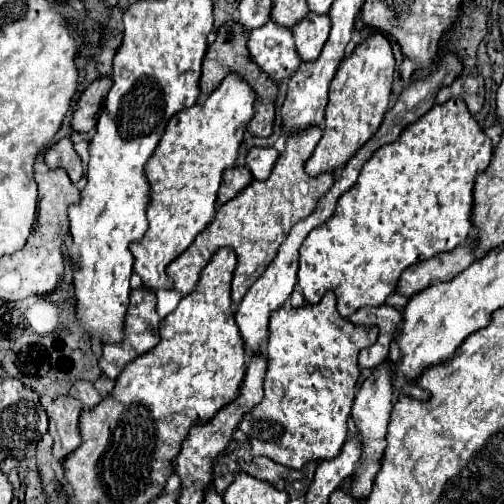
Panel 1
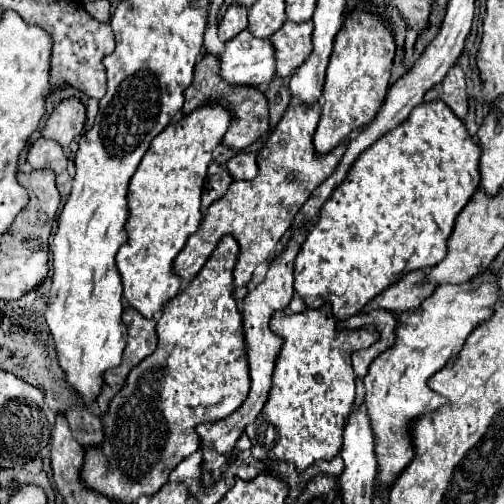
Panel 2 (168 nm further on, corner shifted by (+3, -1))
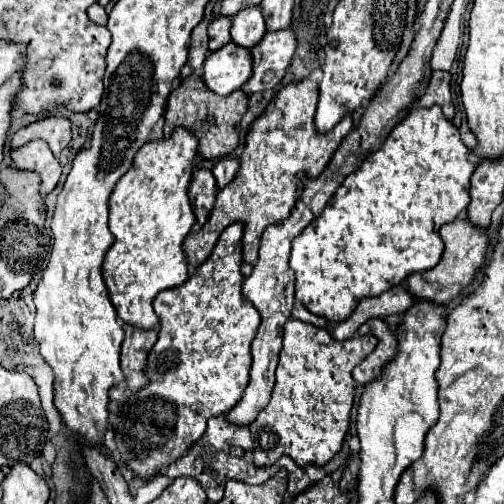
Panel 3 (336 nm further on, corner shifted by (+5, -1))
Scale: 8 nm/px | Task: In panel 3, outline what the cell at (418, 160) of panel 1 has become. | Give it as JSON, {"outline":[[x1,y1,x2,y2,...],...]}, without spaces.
{"outline":[[438,105,430,109,414,107,404,121,390,131,384,145,344,179,322,215,292,241,290,269,296,275,296,299,302,301,310,313,340,323,350,317,360,299,376,297,400,285,408,275,438,265,444,251,438,233,440,227,454,221,470,203,468,189,474,163,468,155,470,151,462,143,458,127,444,117]]}

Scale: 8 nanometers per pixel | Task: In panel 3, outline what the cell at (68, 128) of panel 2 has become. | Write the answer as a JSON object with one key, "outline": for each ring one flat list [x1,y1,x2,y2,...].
{"outline":[[44,117,12,135,12,149,18,149,34,139,44,139,52,153,58,155,72,139,72,123,66,117]]}

